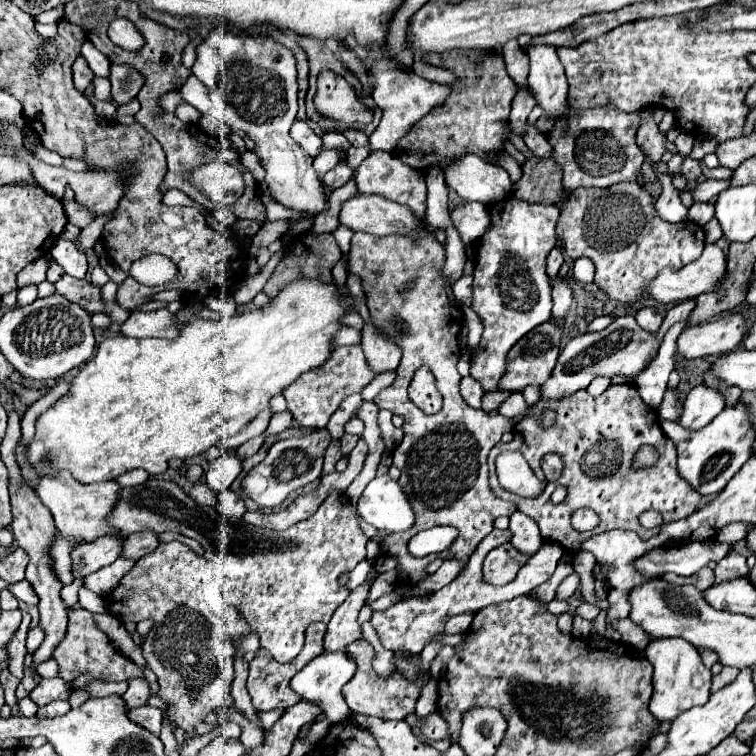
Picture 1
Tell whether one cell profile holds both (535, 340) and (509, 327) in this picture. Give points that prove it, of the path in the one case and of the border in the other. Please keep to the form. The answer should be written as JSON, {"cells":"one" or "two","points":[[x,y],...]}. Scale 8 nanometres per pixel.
{"cells":"two","points":[[498,389],[498,385],[503,379],[505,372],[508,371],[508,353],[511,351],[511,348],[533,328],[552,321]]}

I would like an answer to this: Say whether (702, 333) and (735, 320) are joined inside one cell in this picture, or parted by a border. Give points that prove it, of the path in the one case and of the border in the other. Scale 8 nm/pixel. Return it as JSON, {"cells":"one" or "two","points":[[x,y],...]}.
{"cells":"one","points":[[719,330]]}

